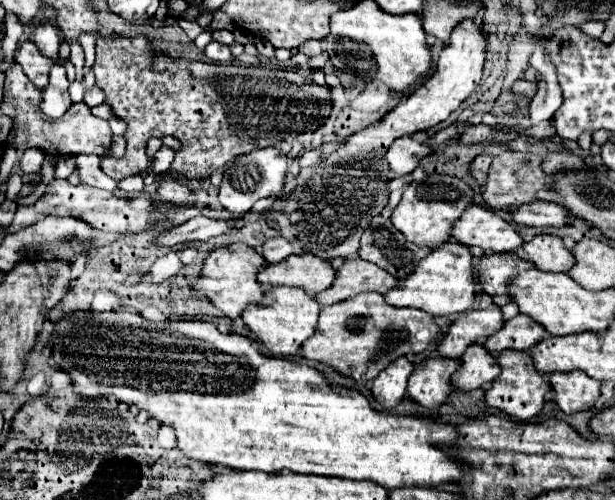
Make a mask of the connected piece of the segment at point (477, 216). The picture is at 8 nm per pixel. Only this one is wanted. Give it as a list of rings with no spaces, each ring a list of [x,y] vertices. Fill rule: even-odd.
[[[471,205],[461,219],[455,221],[453,237],[463,245],[477,245],[483,251],[495,253],[513,253],[519,245],[523,245],[523,237],[511,223],[479,205]]]

